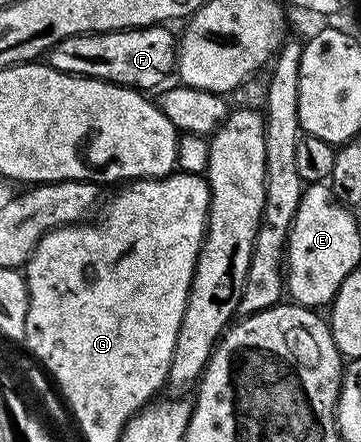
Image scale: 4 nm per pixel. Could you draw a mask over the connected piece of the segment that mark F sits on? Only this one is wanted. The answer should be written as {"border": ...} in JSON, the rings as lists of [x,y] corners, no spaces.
{"border":[[[169,27],[123,28],[116,32],[85,32],[82,36],[64,38],[48,53],[50,67],[67,72],[73,76],[90,76],[93,80],[107,80],[110,84],[121,84],[135,90],[157,89],[166,75],[173,73],[178,58],[176,36],[169,32]]]}

